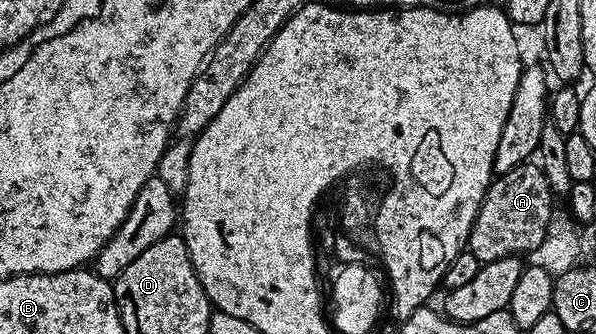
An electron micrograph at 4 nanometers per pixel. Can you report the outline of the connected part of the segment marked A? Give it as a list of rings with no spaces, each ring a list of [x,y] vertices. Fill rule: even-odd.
[[[527,161],[516,165],[516,169],[508,169],[508,173],[497,176],[491,182],[484,201],[476,213],[476,221],[470,230],[469,251],[484,263],[500,261],[504,257],[529,256],[530,252],[537,249],[541,241],[544,240],[545,234],[548,233],[550,218],[556,210],[556,196],[550,190],[548,177],[542,172],[541,166],[537,162]]]

